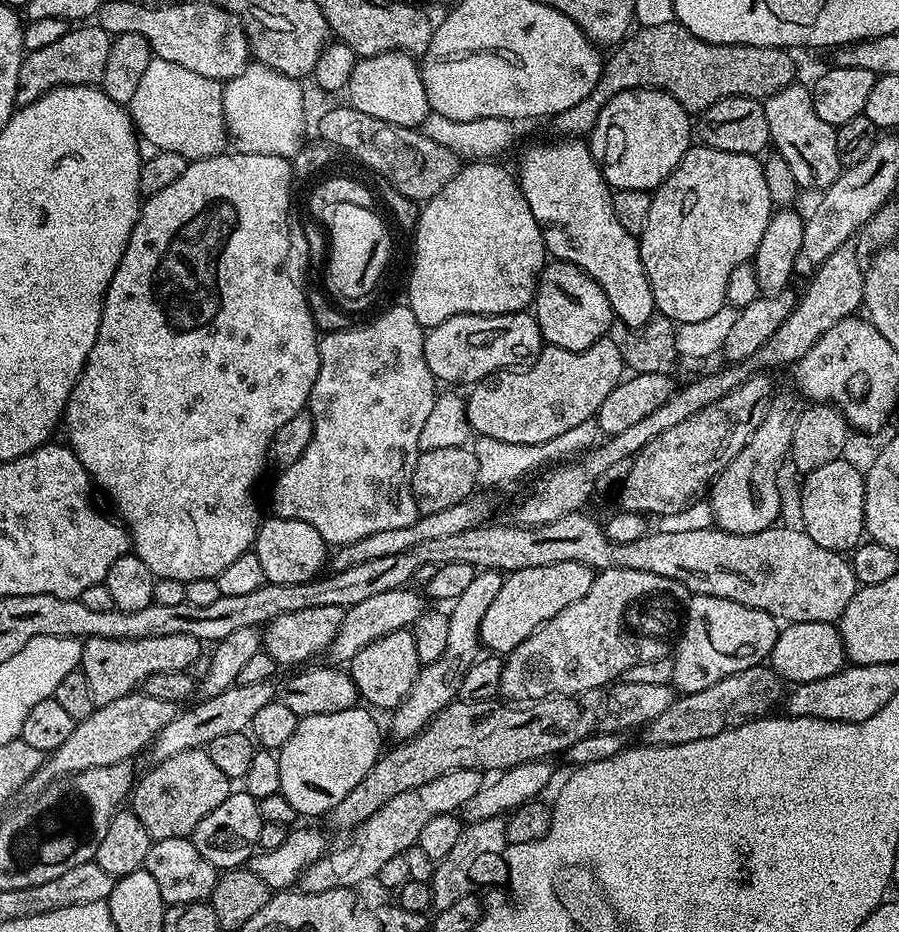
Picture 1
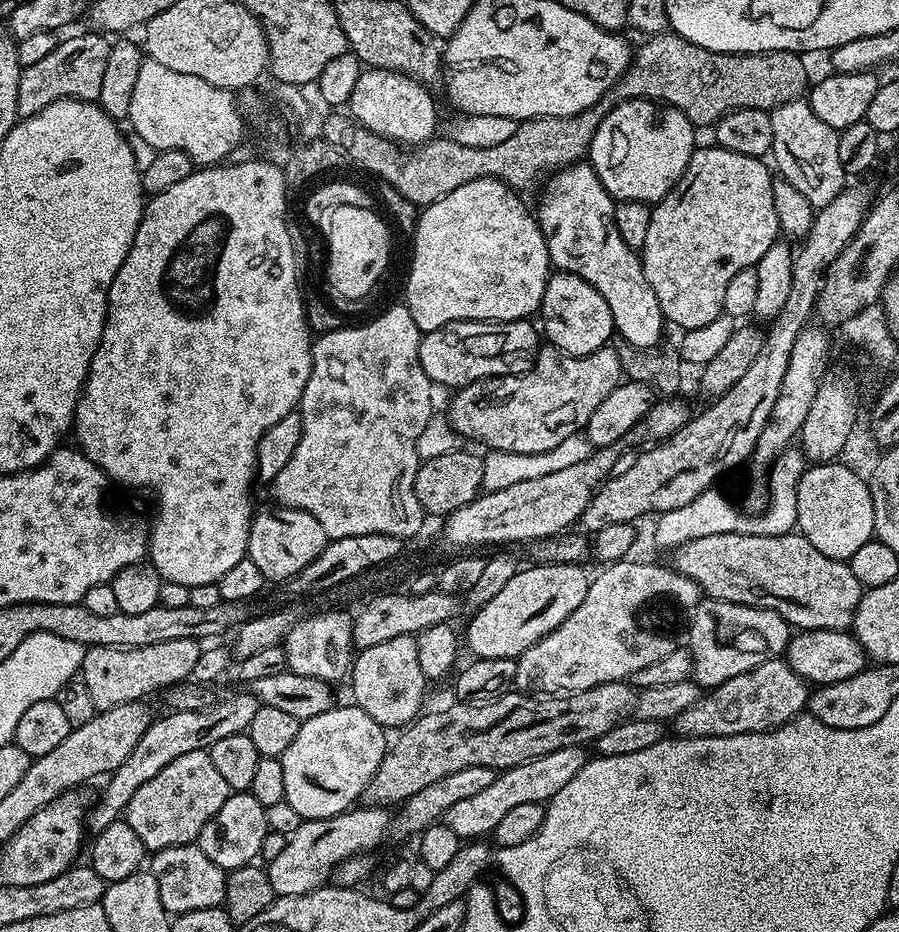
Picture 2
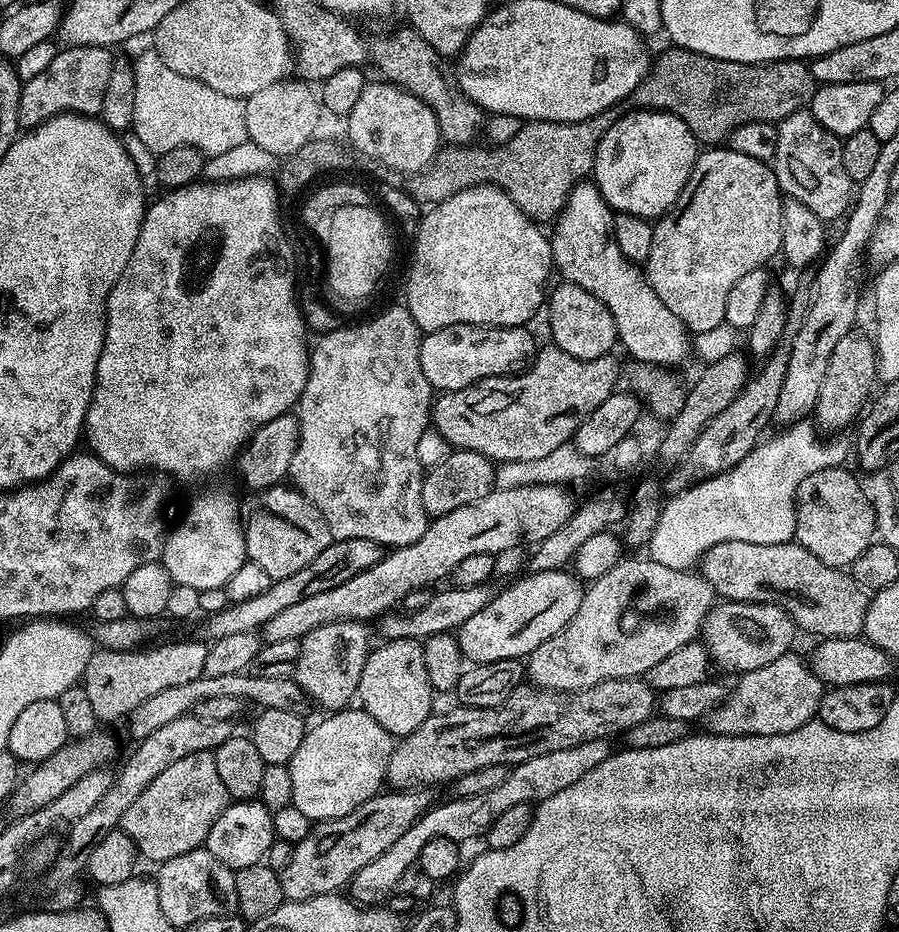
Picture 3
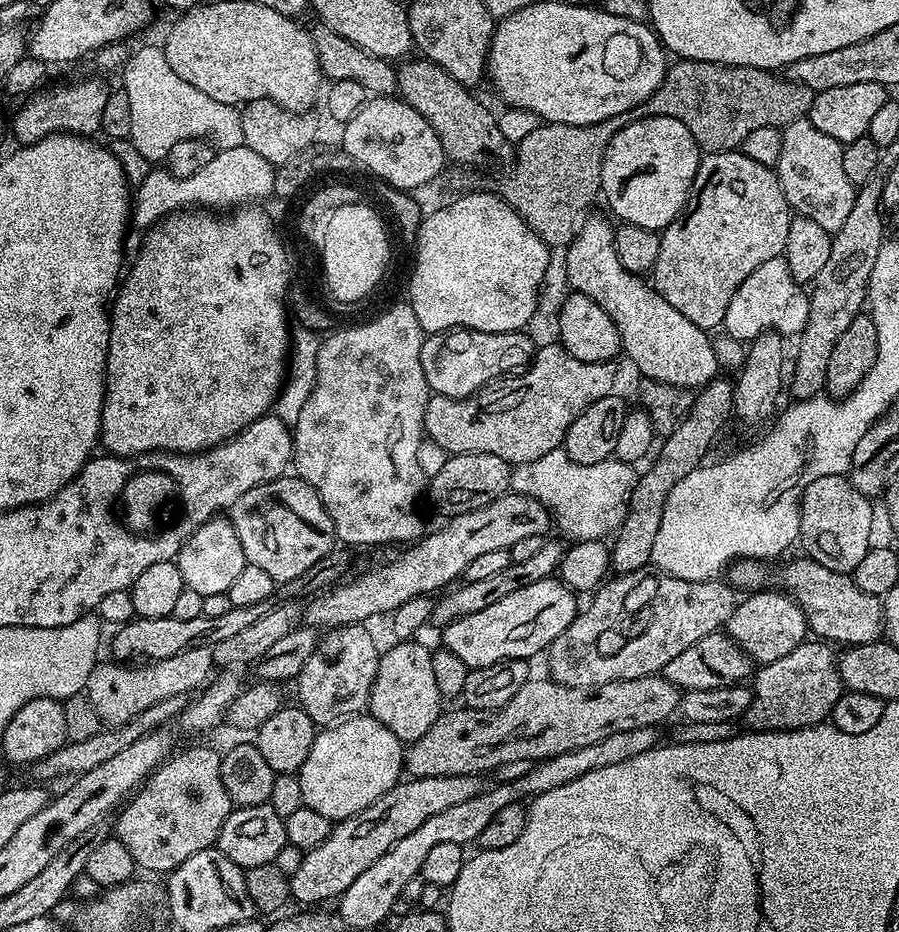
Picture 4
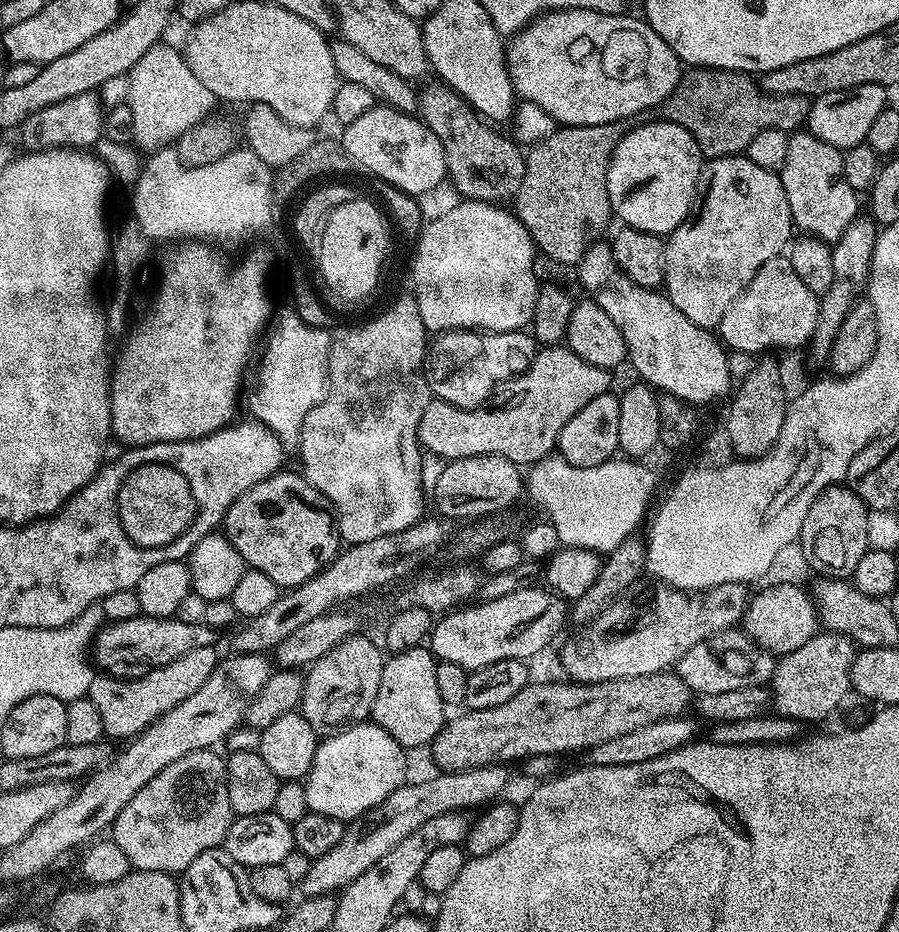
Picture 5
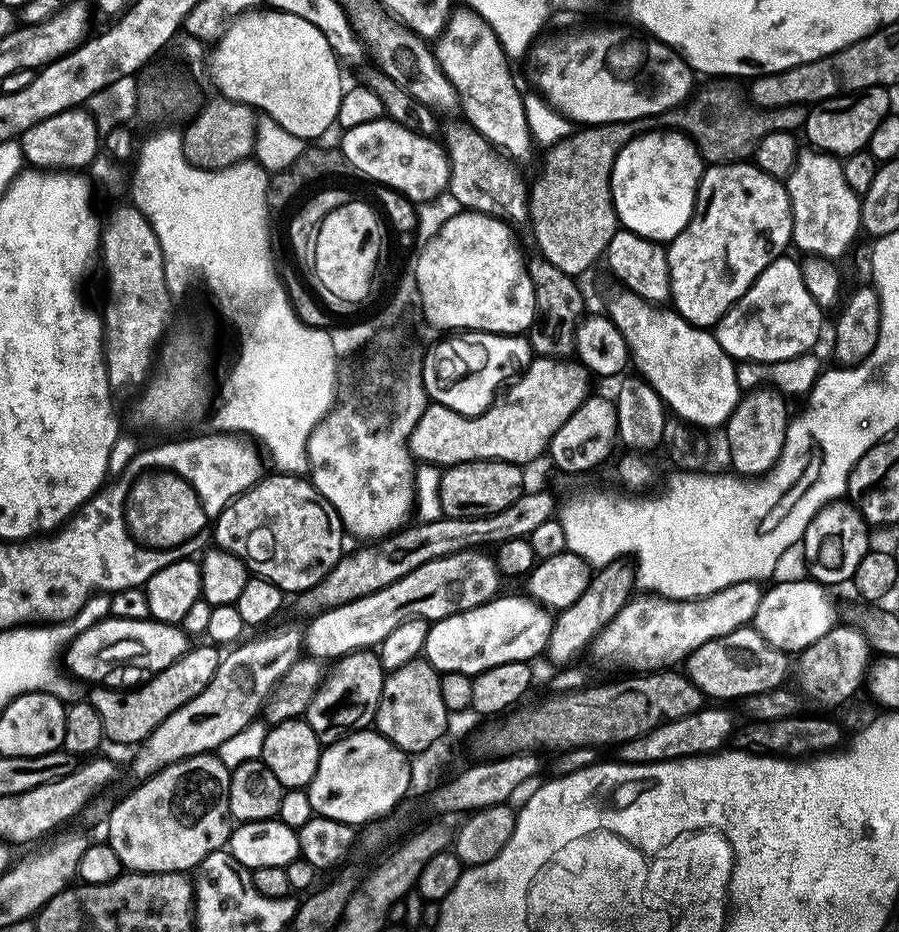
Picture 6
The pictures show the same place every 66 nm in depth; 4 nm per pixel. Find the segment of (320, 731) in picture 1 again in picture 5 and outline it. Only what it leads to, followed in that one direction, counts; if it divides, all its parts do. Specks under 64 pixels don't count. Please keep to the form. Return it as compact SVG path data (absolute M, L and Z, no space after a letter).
M352 722L325 735L317 743L314 762L303 781L308 811L345 822L360 819L409 779L408 760L404 756L406 749L390 738L382 726L371 722Z

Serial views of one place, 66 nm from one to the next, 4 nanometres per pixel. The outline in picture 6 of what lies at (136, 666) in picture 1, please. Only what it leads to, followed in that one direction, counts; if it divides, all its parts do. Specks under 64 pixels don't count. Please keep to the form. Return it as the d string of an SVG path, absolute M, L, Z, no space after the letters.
M189 647L185 656L178 658L166 670L149 675L145 684L140 684L137 688L128 688L125 692L119 692L116 688L104 688L108 686L96 686L90 695L90 702L94 710L98 710L98 718L102 718L104 735L109 741L116 744L139 745L150 735L157 726L166 722L178 706L186 706L194 694L202 694L214 678L214 670L218 670L222 659L221 653L215 647L208 648Z

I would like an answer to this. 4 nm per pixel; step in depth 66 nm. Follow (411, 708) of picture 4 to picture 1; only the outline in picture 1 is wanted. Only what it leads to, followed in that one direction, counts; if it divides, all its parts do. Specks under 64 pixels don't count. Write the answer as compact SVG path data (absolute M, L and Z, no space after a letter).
M407 628L386 634L368 646L362 646L362 650L358 650L350 662L352 681L360 692L360 700L373 709L388 708L387 710L394 710L407 698L421 667L418 649L414 647L414 638Z

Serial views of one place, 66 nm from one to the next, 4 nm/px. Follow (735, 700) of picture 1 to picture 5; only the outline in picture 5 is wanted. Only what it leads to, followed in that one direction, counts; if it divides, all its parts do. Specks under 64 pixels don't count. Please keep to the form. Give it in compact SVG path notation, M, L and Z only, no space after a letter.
M820 630L805 644L798 646L798 650L787 652L786 655L779 657L776 672L770 681L770 704L775 715L788 716L791 720L801 722L826 719L843 702L844 695L849 695L852 686L850 670L852 669L852 659L856 657L856 654L857 649L848 637L837 632Z

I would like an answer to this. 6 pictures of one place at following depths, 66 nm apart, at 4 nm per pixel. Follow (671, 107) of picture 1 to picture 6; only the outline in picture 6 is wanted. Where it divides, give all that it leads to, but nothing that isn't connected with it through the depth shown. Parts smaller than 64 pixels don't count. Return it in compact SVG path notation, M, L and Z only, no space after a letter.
M660 128L657 132L645 130L641 136L635 136L626 142L626 146L622 146L622 150L618 150L618 158L614 158L612 167L612 201L619 227L657 242L673 240L682 234L682 230L686 230L694 214L698 186L706 167L706 161L696 149L692 137L683 131L675 131L671 132L668 128Z

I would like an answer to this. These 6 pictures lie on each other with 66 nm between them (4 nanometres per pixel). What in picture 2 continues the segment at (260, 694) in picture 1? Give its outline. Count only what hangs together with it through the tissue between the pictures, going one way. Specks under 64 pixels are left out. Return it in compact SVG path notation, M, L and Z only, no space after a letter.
M244 690L237 696L228 696L225 700L217 699L208 708L202 710L186 710L185 712L169 711L168 716L153 719L148 725L146 734L138 738L138 746L130 750L130 758L118 766L106 780L108 785L100 792L100 798L95 799L87 817L86 824L93 833L106 830L116 820L121 819L127 813L130 798L134 798L136 791L145 782L150 782L162 766L170 766L174 758L182 758L182 754L190 754L190 750L207 750L219 742L221 738L229 734L247 732L250 722L254 722L254 714L260 709L261 703L258 697L253 696L251 691Z

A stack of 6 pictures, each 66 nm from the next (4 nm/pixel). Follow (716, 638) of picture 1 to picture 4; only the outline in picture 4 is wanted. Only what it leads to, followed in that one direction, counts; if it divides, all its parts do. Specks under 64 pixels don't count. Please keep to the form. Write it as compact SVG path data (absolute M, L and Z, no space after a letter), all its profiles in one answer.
M756 590L737 603L730 614L726 625L727 635L757 665L763 666L770 662L778 662L778 658L786 658L790 650L804 643L809 635L808 620L803 610L793 602L791 596L783 591L768 592Z

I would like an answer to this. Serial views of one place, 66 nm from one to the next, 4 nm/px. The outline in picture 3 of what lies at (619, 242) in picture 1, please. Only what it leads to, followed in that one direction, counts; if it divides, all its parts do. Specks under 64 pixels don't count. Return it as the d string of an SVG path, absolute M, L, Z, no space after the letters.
M595 183L577 184L554 221L556 229L550 232L555 271L561 272L567 283L590 290L590 294L610 310L619 347L624 347L633 356L633 361L659 364L662 368L680 366L676 364L682 363L688 352L690 356L690 333L682 321L666 310L666 302L654 294L647 275L618 250L613 215L611 206L604 201Z

